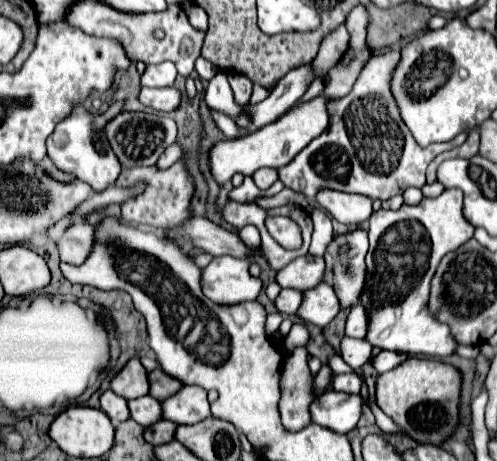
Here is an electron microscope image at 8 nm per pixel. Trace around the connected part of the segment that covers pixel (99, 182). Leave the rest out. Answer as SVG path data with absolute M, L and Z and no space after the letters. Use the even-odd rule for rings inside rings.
M74 106L72 114L58 122L54 132L48 136L48 156L52 158L52 162L60 170L70 172L72 176L90 184L94 192L102 192L108 186L112 186L122 170L104 134L104 126L108 124L110 118L112 118L110 112L96 116L94 112L86 112L82 106Z

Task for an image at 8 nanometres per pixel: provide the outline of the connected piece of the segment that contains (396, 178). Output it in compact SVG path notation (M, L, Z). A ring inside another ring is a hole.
M392 48L384 54L372 56L352 92L330 102L328 130L314 138L290 164L278 170L286 188L304 194L308 202L314 200L318 188L334 188L340 192L364 194L372 200L388 200L396 194L402 194L410 186L422 188L426 184L428 164L440 152L452 150L466 140L464 132L450 142L430 144L428 148L418 148L418 144L414 144L414 138L398 116L398 108L390 92L390 72L396 68L400 52L401 48Z

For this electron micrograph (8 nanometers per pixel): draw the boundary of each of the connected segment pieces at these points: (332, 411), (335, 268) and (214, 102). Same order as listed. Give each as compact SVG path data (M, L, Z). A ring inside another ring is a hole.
M328 390L322 396L316 396L316 400L312 400L310 420L332 432L348 434L356 428L362 404L364 402L358 394L346 396L342 392Z
M354 228L342 236L336 236L326 248L326 272L322 282L334 288L342 310L360 300L366 282L366 252L368 232L364 228Z
M218 72L208 82L208 86L204 90L204 102L210 108L214 108L214 110L218 110L218 112L222 112L222 114L226 114L230 118L236 118L242 112L242 108L238 108L238 104L234 104L232 88L230 88L230 84L226 80L226 74L222 74L222 72Z

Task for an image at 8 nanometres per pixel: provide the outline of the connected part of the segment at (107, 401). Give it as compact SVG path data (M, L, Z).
M106 390L106 392L100 394L100 408L112 420L112 424L118 424L118 422L124 422L124 420L130 418L130 412L126 408L126 400L120 398L120 396L116 396L110 390Z

